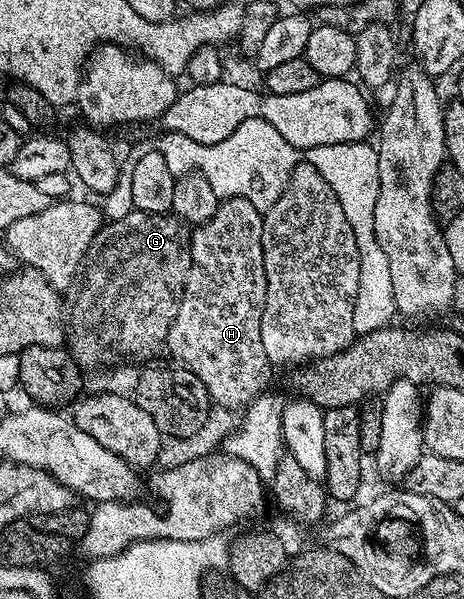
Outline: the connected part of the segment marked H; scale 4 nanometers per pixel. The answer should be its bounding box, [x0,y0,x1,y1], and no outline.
[166,197,270,411]

